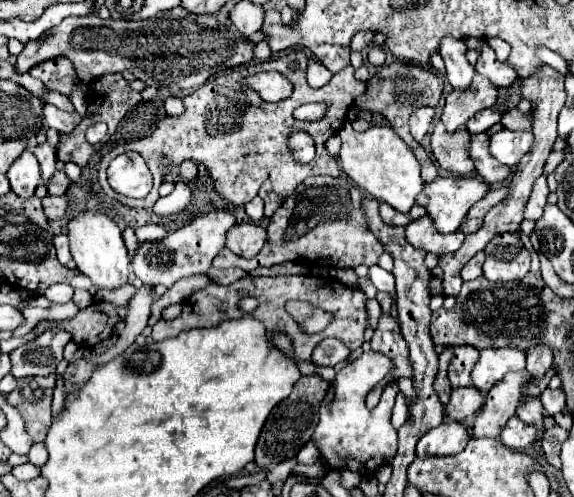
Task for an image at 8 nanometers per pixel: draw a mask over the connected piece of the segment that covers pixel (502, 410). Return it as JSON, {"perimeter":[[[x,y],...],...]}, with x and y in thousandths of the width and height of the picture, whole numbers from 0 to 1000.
{"perimeter":[[[885,748],[847,793],[840,825],[829,833],[822,881],[868,881],[882,849],[899,833],[913,777],[920,777],[916,748]]]}

